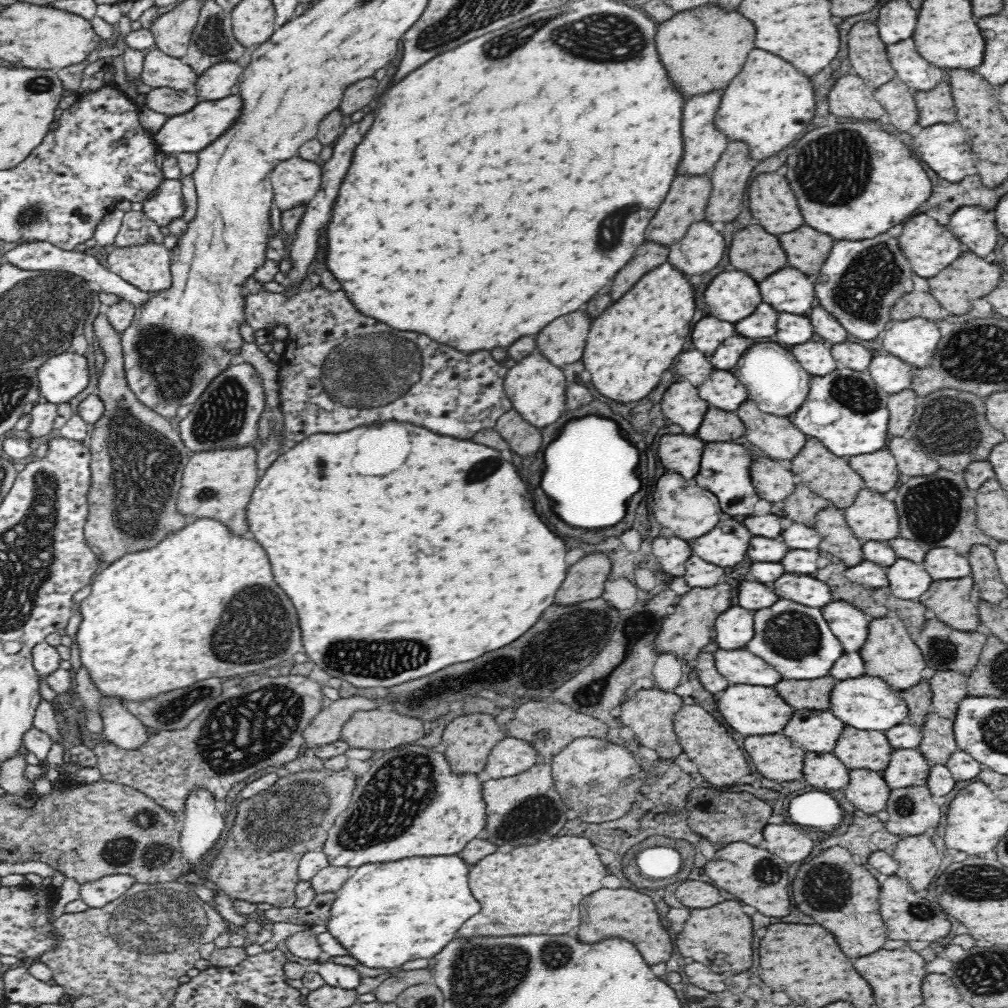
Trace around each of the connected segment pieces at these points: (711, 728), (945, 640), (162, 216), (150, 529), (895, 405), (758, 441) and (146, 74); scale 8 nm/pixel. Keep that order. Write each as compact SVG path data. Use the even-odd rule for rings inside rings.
M686 705L675 714L674 730L678 742L690 760L696 764L698 773L708 785L719 789L725 789L735 785L742 776L750 774L746 754L744 750L734 742L730 732L718 724L714 716L710 716L704 708L694 705Z
M937 617L925 619L920 634L914 642L922 653L924 664L934 671L950 670L970 675L976 668L986 635L978 631L953 629Z
M166 179L158 184L152 197L142 201L142 210L158 226L167 225L174 218L184 214L184 200L181 192L181 179Z
M100 312L92 320L97 350L105 357L97 388L104 413L90 434L90 486L88 518L84 526L87 545L99 562L112 564L125 554L155 547L164 538L188 526L178 513L176 501L190 450L184 445L170 420L148 409L132 393L124 376L121 333Z
M910 389L900 390L898 393L893 393L888 399L889 424L888 434L892 436L908 435L909 427L914 416L917 395Z
M750 399L745 400L736 414L744 424L746 438L774 461L786 464L792 461L808 438L788 417L765 414Z
M160 50L145 54L141 81L152 88L168 87L183 91L196 83L196 73L182 59L171 58Z

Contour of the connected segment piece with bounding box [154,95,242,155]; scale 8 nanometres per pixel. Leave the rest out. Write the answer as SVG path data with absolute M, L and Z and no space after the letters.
M228 95L226 98L213 101L200 100L188 112L167 116L160 130L154 134L155 142L164 153L177 155L180 152L200 152L202 148L224 134L228 126L232 126L236 116L240 116L240 110L242 110L240 96Z

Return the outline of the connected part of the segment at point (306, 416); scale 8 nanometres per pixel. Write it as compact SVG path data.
M317 286L289 296L268 291L247 292L245 313L246 322L255 331L272 333L278 326L288 331L278 372L280 411L284 420L281 436L285 446L302 442L312 434L334 434L364 424L398 420L412 422L442 436L472 440L500 452L509 449L508 443L495 430L500 416L513 410L503 385L508 368L494 360L490 352L466 355L452 350L450 346L432 342L422 334L416 336L412 332L392 330L388 325L360 313L342 289L329 292Z

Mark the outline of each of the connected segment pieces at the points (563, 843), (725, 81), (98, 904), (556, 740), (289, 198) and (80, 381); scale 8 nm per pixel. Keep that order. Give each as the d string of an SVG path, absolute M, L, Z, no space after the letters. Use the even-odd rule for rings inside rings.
M560 836L534 846L520 846L508 854L494 852L469 866L469 887L482 906L480 914L471 916L457 932L456 938L488 938L488 936L522 936L522 934L568 935L580 924L580 902L584 896L600 890L606 867L600 861L592 841L579 836Z
M698 7L679 12L657 25L656 48L668 72L670 82L684 96L696 96L726 88L738 74L750 50L754 48L756 27L738 11L722 11L720 7Z
M124 874L104 876L96 882L80 886L80 900L90 909L104 908L122 897L133 885L133 879Z
M534 700L521 704L515 710L514 719L506 724L507 736L524 740L536 751L536 754L549 761L565 746L577 738L606 738L608 725L600 719L582 714L563 702L556 700Z
M303 158L280 162L271 172L276 206L285 211L312 201L321 185L321 172L318 162Z
M69 351L48 358L36 369L39 395L54 405L69 402L88 386L88 362L82 352Z

